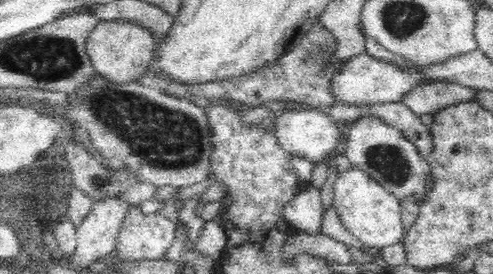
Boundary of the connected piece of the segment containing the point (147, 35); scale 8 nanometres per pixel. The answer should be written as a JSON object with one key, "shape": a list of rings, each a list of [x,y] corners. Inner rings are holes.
{"shape":[[[124,19],[100,21],[85,42],[92,66],[97,67],[96,75],[104,76],[115,83],[138,80],[148,70],[149,64],[153,61],[154,48],[157,46],[152,29],[136,24],[136,21]]]}

